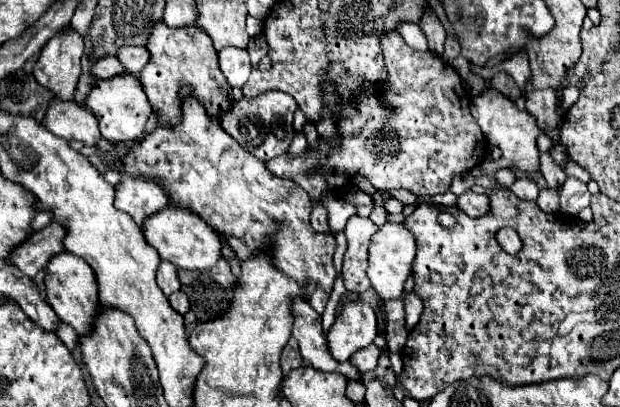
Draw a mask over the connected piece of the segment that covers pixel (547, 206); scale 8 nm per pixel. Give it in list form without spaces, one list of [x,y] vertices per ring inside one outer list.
[[[543,189],[537,197],[537,205],[545,213],[559,211],[559,189]]]

